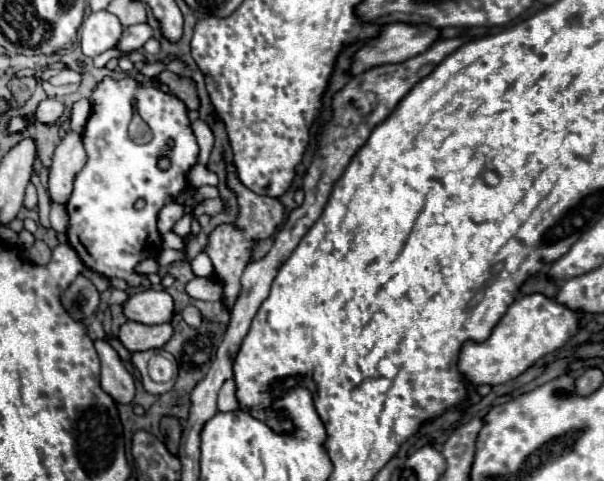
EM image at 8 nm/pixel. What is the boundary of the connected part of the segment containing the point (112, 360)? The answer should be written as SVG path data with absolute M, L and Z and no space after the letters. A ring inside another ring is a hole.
M94 341L96 353L100 357L100 385L102 389L122 405L128 405L134 399L134 379L122 365L118 353L106 341Z

